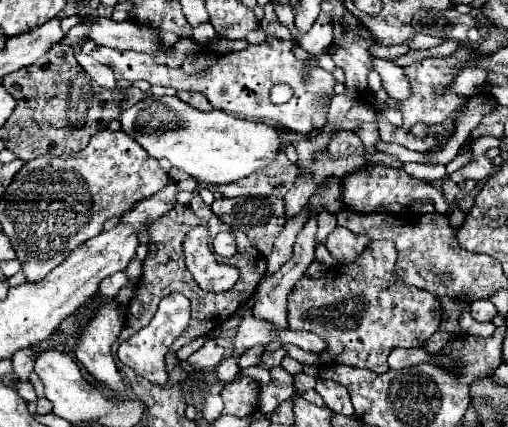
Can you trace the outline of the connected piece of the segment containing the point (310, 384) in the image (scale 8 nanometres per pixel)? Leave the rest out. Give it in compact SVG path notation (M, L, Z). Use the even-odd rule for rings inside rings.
M300 372L300 374L294 376L294 384L296 384L296 394L300 394L300 392L304 392L304 390L314 388L314 386L316 386L316 378Z

